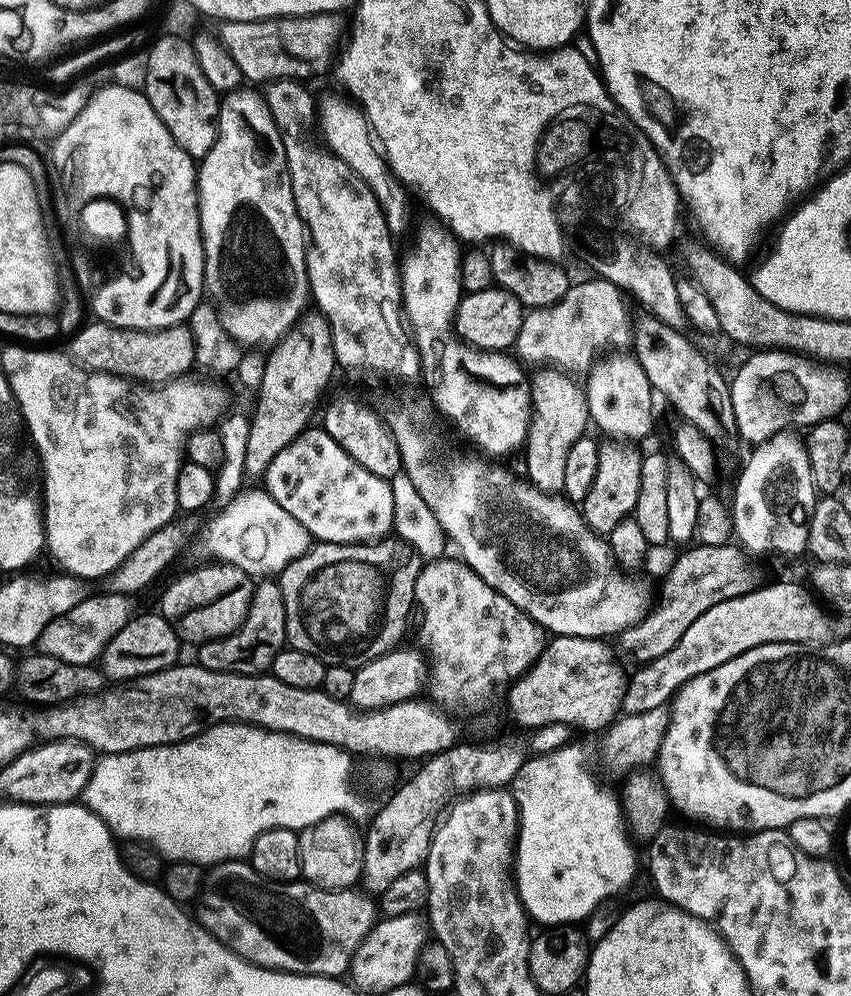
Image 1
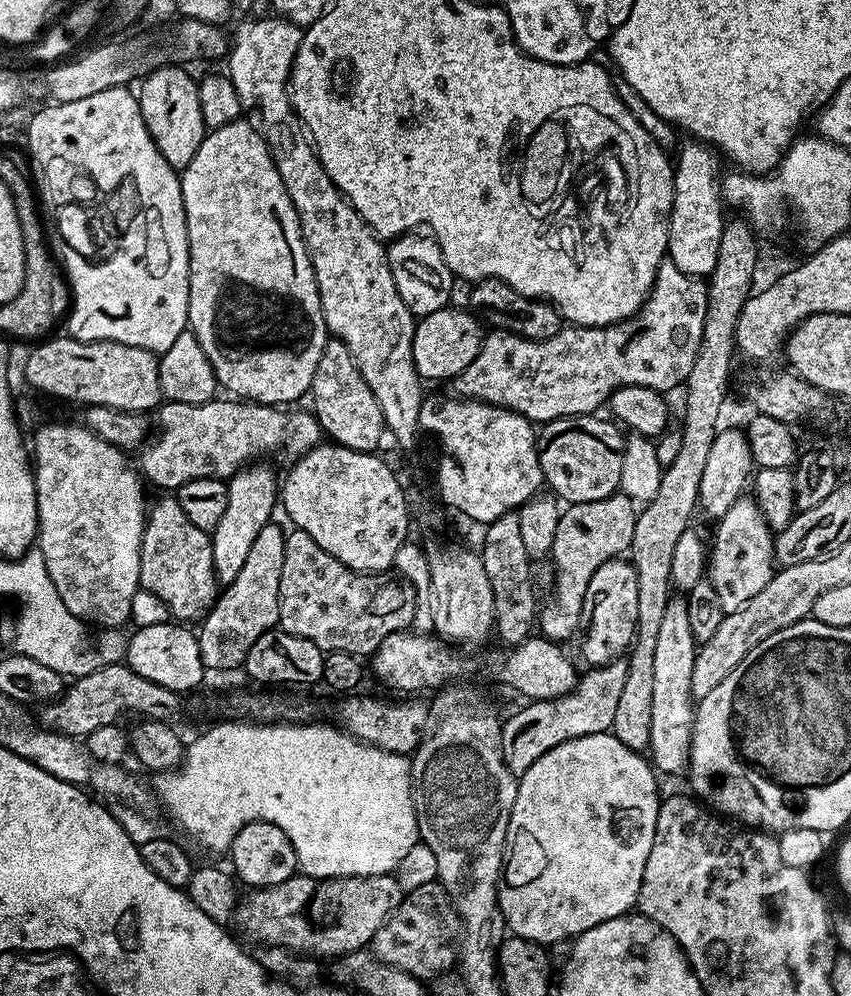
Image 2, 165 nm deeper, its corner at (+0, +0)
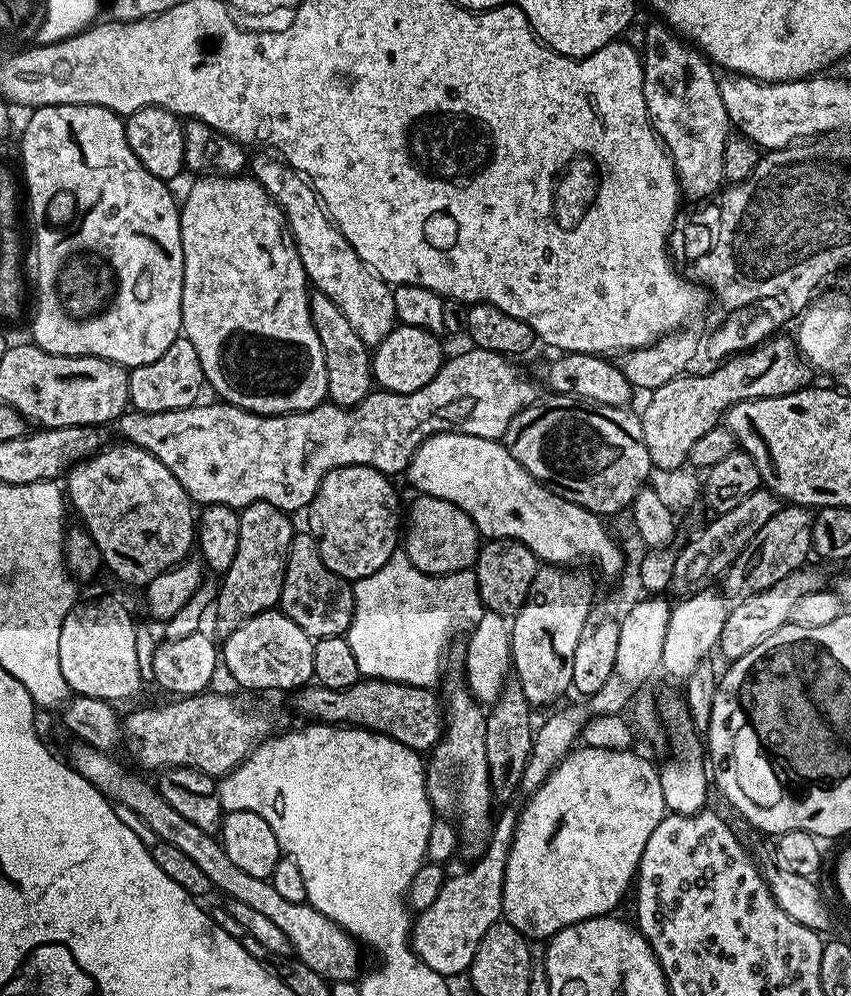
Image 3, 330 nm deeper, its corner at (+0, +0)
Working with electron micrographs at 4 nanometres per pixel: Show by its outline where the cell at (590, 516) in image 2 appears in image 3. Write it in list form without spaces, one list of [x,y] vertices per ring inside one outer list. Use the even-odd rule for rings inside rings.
[[[541,566],[530,582],[526,602],[511,617],[511,667],[532,706],[552,704],[572,688],[574,650],[592,612],[592,580],[564,566]]]

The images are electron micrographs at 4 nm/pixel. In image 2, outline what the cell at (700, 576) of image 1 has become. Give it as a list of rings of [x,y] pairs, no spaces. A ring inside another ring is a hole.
[[[617,658],[603,666],[589,667],[587,671],[585,676],[583,673],[577,679],[573,692],[568,692],[557,700],[533,700],[525,703],[521,712],[516,712],[509,720],[503,721],[500,745],[506,766],[513,776],[523,776],[534,762],[538,762],[538,758],[542,758],[542,754],[554,750],[554,746],[562,742],[582,738],[586,734],[602,734],[611,729],[627,674],[626,663]]]

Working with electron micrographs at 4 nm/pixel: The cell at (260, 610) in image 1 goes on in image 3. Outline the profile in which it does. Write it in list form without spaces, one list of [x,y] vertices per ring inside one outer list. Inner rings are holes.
[[[254,502],[240,512],[240,529],[238,530],[238,554],[230,562],[227,572],[219,581],[214,613],[216,628],[221,637],[226,637],[242,622],[254,618],[263,612],[271,612],[279,605],[282,594],[284,571],[288,561],[290,542],[294,535],[293,517],[270,506],[270,502]]]

